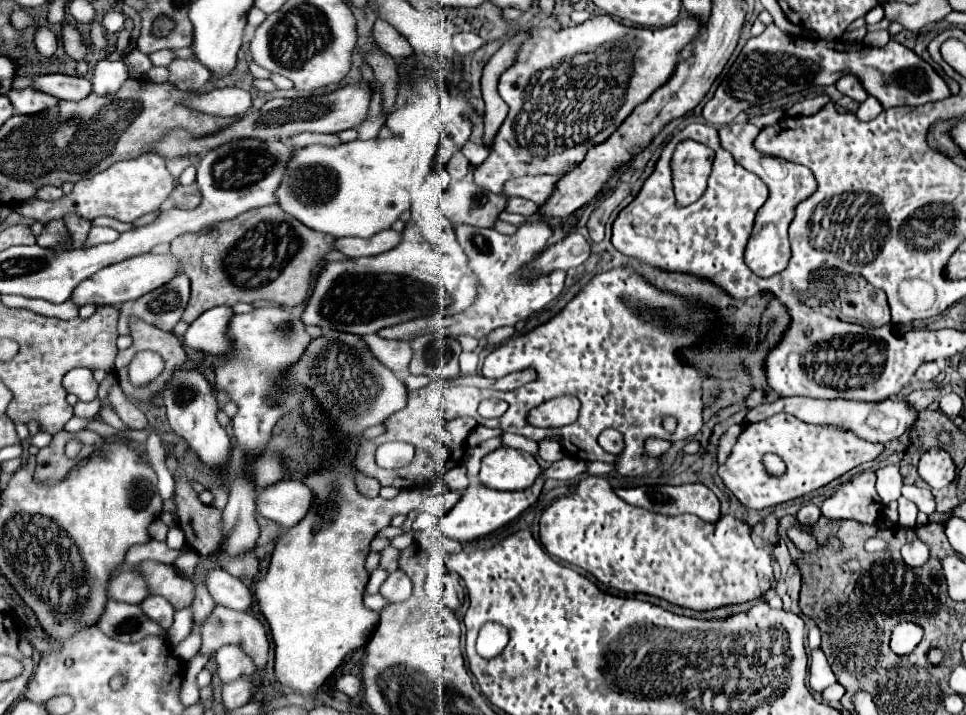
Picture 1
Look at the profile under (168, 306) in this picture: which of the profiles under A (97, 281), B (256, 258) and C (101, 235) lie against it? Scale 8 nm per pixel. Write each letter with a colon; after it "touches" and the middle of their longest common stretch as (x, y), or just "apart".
A: touches (152, 290)
B: touches (189, 292)
C: apart

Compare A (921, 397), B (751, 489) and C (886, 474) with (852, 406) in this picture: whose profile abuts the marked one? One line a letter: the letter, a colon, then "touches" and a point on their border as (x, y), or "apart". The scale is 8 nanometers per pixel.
A: touches (910, 405)
B: touches (817, 425)
C: apart

